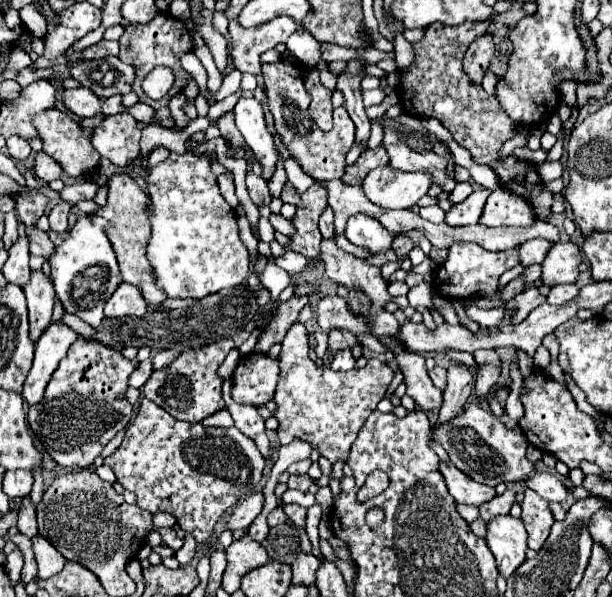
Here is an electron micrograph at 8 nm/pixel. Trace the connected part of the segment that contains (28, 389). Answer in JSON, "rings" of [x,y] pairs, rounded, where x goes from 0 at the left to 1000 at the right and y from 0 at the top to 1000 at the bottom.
{"rings":[[[87,541],[74,551],[74,558],[64,564],[57,578],[57,598],[51,621],[38,642],[38,668],[47,678],[60,678],[70,668],[74,648],[93,618],[96,605],[106,598],[109,585],[123,575],[129,561],[113,551],[106,541]]]}

